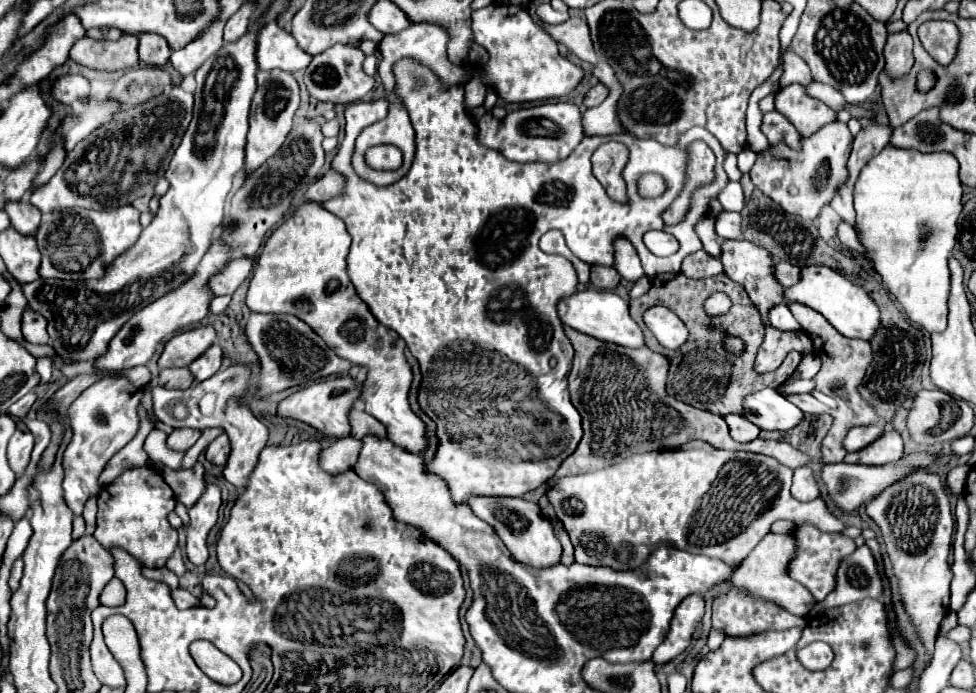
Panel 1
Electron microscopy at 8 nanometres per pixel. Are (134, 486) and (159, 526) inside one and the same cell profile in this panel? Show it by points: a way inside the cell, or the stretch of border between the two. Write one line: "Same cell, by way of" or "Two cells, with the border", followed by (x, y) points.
Same cell, by way of (153, 524)

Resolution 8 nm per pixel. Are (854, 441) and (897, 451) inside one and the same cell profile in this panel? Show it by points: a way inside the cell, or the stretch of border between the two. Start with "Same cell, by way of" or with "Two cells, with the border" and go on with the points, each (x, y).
Two cells, with the border (848, 452), (864, 449), (879, 437), (882, 437), (888, 428)

